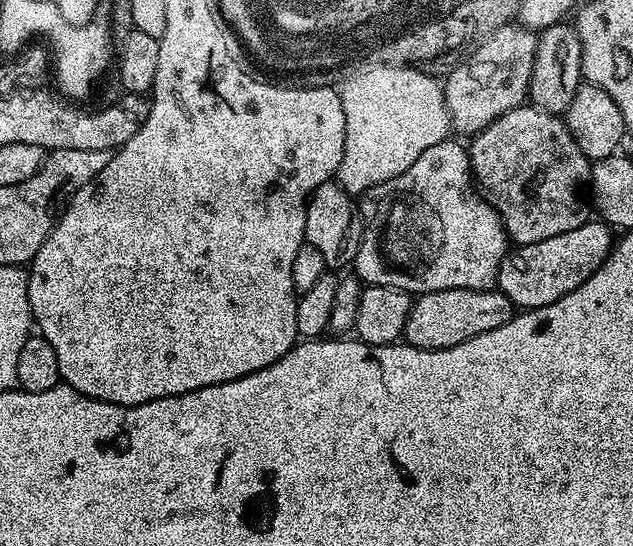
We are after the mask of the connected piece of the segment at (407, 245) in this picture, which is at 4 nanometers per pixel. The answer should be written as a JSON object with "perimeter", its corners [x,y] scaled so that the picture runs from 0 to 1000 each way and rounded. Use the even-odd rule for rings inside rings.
{"perimeter":[[[703,255],[698,262],[686,262],[686,269],[673,269],[635,321],[622,321],[610,335],[597,335],[580,353],[567,363],[566,381],[569,385],[569,403],[575,408],[575,429],[566,452],[566,467],[559,480],[561,505],[567,507],[577,524],[608,522],[633,529],[652,540],[667,537],[684,537],[686,533],[705,533],[706,529],[774,529],[784,522],[784,505],[790,495],[793,474],[806,462],[806,443],[803,425],[796,421],[796,412],[790,407],[790,396],[780,386],[780,379],[773,368],[766,368],[755,352],[746,322],[746,289],[741,275],[733,273],[716,255]]]}

